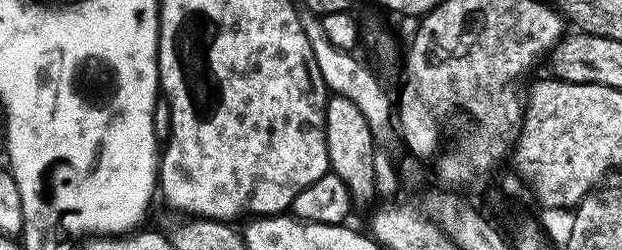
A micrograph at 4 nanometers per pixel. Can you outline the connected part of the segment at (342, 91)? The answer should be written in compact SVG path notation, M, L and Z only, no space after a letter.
M308 19L304 21L304 30L310 39L310 47L314 51L314 59L318 63L318 71L322 71L322 79L328 84L329 90L337 97L345 97L350 99L350 103L354 103L354 107L358 107L358 111L362 113L362 119L366 121L373 134L381 135L388 129L394 121L394 101L388 98L386 90L380 86L380 81L347 49L339 49L330 43L330 39L326 39L326 35L322 31L319 20Z

